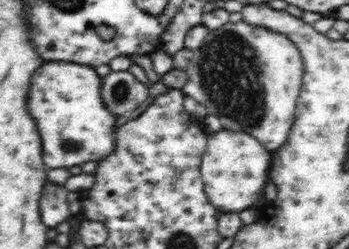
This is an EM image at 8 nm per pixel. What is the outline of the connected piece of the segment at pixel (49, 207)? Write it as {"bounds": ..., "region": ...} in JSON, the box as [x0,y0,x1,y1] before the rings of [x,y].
{"bounds":[39,181,72,229],"region":[[[52,181],[46,182],[46,188],[42,190],[39,200],[39,209],[42,223],[47,229],[54,229],[58,224],[70,220],[72,216],[66,201],[68,190],[65,186]]]}

